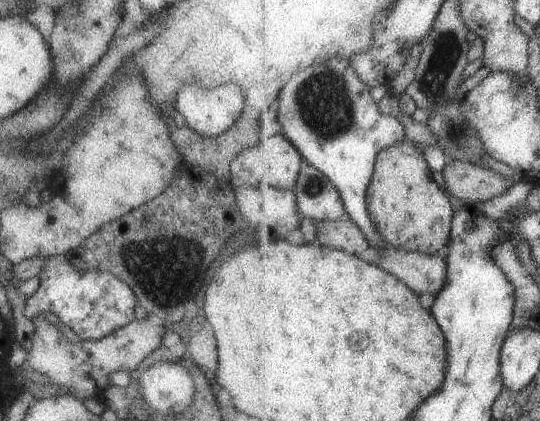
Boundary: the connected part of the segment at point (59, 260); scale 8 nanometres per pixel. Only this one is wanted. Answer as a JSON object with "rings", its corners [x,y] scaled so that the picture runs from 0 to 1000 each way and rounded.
{"rings":[[[100,606],[85,618],[76,648],[70,653],[74,679],[69,694],[48,708],[43,746],[61,762],[74,743],[94,741],[113,758],[113,767],[126,774],[150,810],[187,805],[217,779],[237,774],[250,758],[250,724],[256,720],[250,698],[226,667],[196,644],[170,639],[150,648],[124,618],[120,606]]]}

